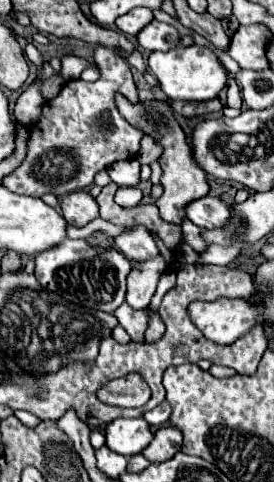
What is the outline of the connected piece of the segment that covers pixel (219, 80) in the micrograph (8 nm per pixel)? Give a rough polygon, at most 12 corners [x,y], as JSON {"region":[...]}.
{"region":[[200,45],[154,51],[148,69],[168,99],[210,101],[228,85]]}

